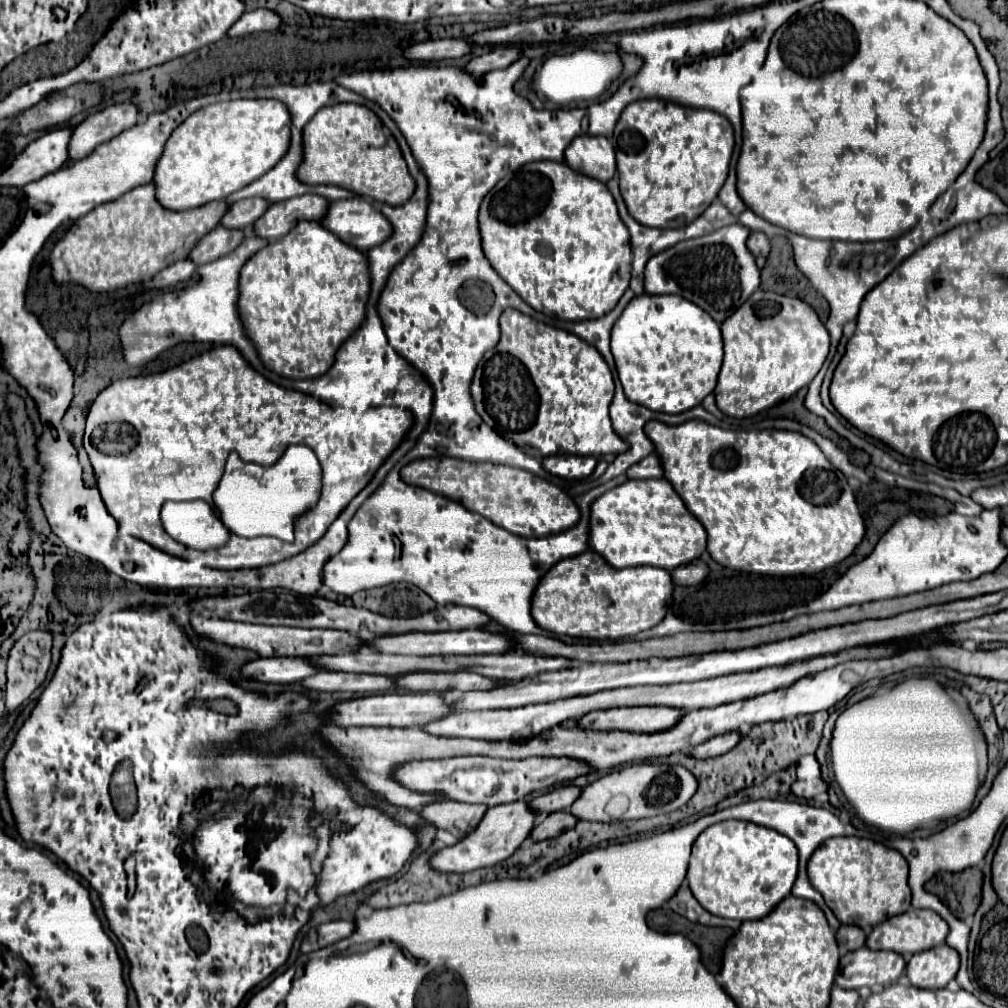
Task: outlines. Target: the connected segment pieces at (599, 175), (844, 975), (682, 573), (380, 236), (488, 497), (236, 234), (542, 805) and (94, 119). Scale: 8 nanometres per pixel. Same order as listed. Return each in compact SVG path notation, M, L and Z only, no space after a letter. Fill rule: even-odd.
M579 135L565 151L565 163L575 169L583 171L583 175L591 175L601 183L607 183L615 171L615 151L607 137L595 135Z
M861 947L841 957L835 983L843 989L889 985L905 971L905 959L895 951L873 951Z
M695 559L683 567L677 567L671 571L671 581L675 585L683 585L683 587L689 587L689 585L697 585L705 579L707 575L707 565L701 561L701 559Z
M361 197L329 203L321 223L343 243L359 251L377 247L391 235L389 221Z
M427 457L405 465L401 469L401 479L409 485L459 501L467 511L479 513L497 527L521 537L547 537L565 531L579 521L579 509L563 489L543 477L509 465L473 463L455 457Z
M215 227L213 231L209 231L203 239L199 239L199 243L191 249L189 259L195 265L203 265L203 263L211 263L221 255L227 255L229 251L233 251L239 243L243 241L243 233L239 229L225 229L225 227Z
M569 785L569 787L557 787L557 789L553 789L553 791L549 791L549 793L541 795L541 797L531 799L527 803L527 807L533 809L533 813L539 819L543 819L545 815L555 813L555 811L567 811L575 803L575 799L579 797L579 793L581 793L581 789L577 789L573 785Z
M117 103L99 113L89 115L71 133L69 161L85 159L97 145L111 141L137 123L137 107L133 103Z

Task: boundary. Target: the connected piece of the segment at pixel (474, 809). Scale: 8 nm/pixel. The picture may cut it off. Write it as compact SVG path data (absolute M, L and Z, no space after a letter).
M443 799L423 807L419 815L437 829L447 829L455 837L465 837L479 825L485 811L487 811L485 805L467 805Z

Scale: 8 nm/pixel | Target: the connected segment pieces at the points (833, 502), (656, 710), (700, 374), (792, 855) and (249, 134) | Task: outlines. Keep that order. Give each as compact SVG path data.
M693 419L693 421L681 423L681 425L673 425L673 427L665 425L661 421L649 421L645 425L645 435L651 439L651 443L655 445L655 453L661 457L663 477L667 477L667 481L675 487L677 495L683 499L685 507L705 527L709 555L723 567L743 571L743 573L759 573L759 575L811 575L811 573L819 573L827 567L833 567L839 561L843 561L845 557L849 557L865 535L865 523L863 523L863 517L859 513L855 495L853 495L851 487L847 485L847 479L843 477L841 471L837 471L825 459L825 455L819 451L819 447L815 447L815 443L811 439L807 439L799 433L793 433L793 431L759 431L759 433L747 433L745 439L743 437L739 439L733 431L725 431L725 429L713 427L705 421Z
M617 707L617 709L599 709L587 713L579 719L583 729L621 729L621 731L639 731L655 733L665 731L677 723L681 711L671 707Z
M637 295L611 331L611 353L627 399L651 411L683 413L699 405L717 385L723 361L719 325L679 295Z
M719 821L707 827L693 843L687 881L695 899L703 909L717 917L751 921L765 917L781 899L785 899L797 877L797 847L785 835L755 825L751 821Z
M239 99L207 105L191 113L167 139L163 155L155 165L153 185L163 209L185 211L227 195L253 183L289 149L291 115L281 101Z

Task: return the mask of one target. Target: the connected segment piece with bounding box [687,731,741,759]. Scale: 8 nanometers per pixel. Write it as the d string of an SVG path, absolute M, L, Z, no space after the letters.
M729 733L729 735L719 735L719 737L713 737L697 747L693 747L687 755L693 757L693 759L709 759L709 757L715 757L715 755L723 755L727 751L731 751L735 747L735 743L739 743L739 737L741 733Z

